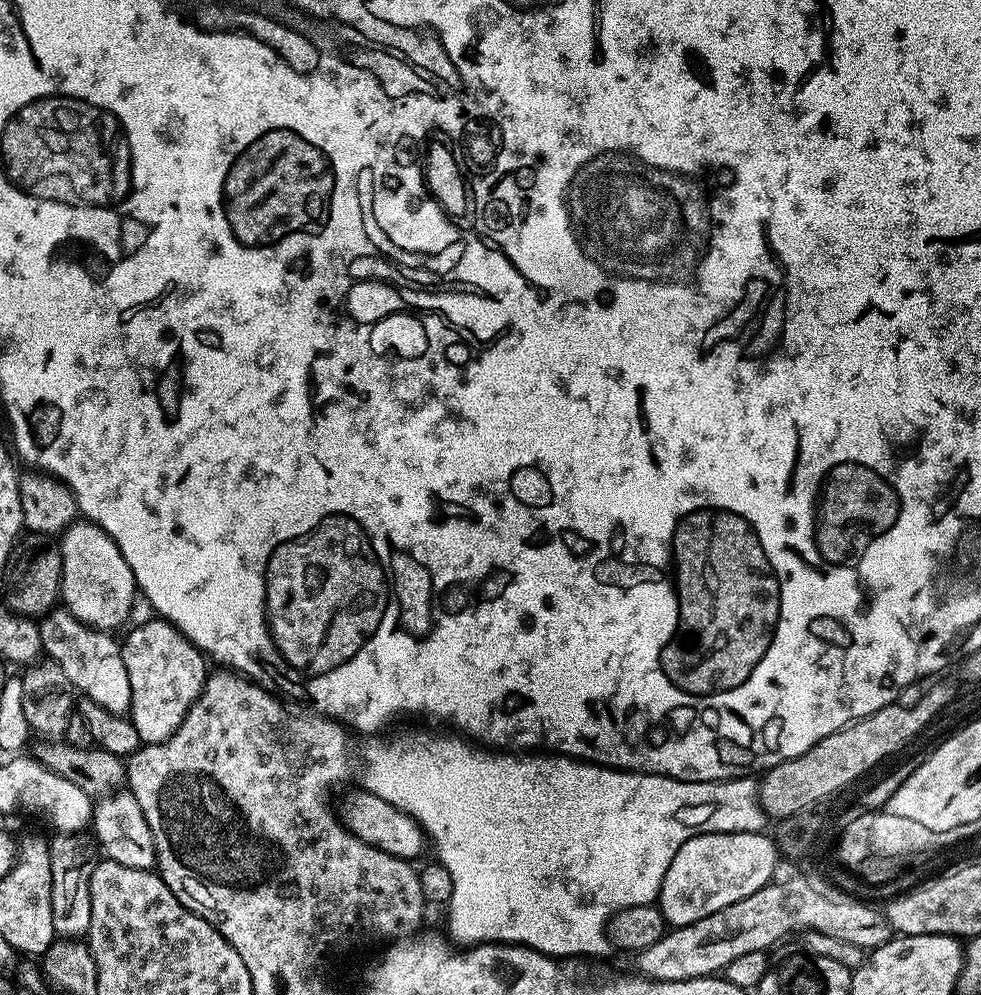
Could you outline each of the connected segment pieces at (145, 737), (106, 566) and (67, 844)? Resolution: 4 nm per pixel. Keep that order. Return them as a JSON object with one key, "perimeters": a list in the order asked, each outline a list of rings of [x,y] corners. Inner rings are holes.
{"perimeters":[[[[151,618],[140,624],[125,640],[122,640],[120,653],[126,666],[126,674],[130,678],[130,698],[132,706],[130,719],[134,730],[138,730],[141,745],[161,744],[178,730],[182,718],[190,710],[190,706],[198,698],[210,675],[210,664],[203,652],[199,652],[180,631],[167,620]]],[[[77,518],[59,537],[62,554],[62,582],[60,600],[63,607],[74,618],[78,618],[87,628],[97,628],[100,632],[115,633],[128,620],[132,603],[138,600],[136,579],[122,558],[122,550],[96,524]]],[[[56,834],[50,840],[50,915],[60,938],[87,937],[90,926],[90,874],[98,863],[98,845],[88,834]]]]}

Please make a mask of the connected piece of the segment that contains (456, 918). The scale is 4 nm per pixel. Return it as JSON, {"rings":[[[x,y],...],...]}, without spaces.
{"rings":[[[404,732],[401,736],[392,736],[389,740],[380,740],[384,738],[372,738],[368,745],[364,748],[364,784],[363,791],[370,794],[378,794],[378,798],[383,798],[386,802],[390,802],[390,806],[398,806],[398,810],[402,810],[402,814],[408,814],[410,818],[414,818],[414,822],[418,822],[423,828],[425,837],[430,841],[430,848],[436,851],[435,859],[439,864],[444,866],[450,872],[451,881],[453,882],[453,893],[450,894],[446,909],[448,909],[448,932],[457,945],[471,946],[473,944],[491,944],[493,942],[503,942],[505,944],[523,944],[526,948],[533,948],[535,952],[541,952],[547,956],[555,956],[557,958],[588,958],[584,956],[604,956],[607,952],[613,951],[612,941],[608,939],[606,931],[609,920],[618,910],[626,910],[630,906],[642,906],[643,904],[651,904],[660,895],[660,887],[666,878],[666,874],[672,868],[674,862],[674,854],[678,854],[678,850],[690,838],[701,836],[704,832],[764,832],[764,820],[766,821],[766,813],[764,807],[760,805],[760,794],[758,791],[757,781],[744,780],[748,778],[728,778],[723,780],[711,780],[710,782],[690,782],[689,780],[675,780],[669,776],[655,776],[649,772],[625,772],[619,768],[610,768],[603,764],[589,764],[586,760],[578,760],[570,756],[561,756],[559,754],[517,754],[512,750],[489,750],[484,746],[477,746],[475,743],[469,742],[463,735],[452,734],[456,736],[435,736],[432,732]]]}

